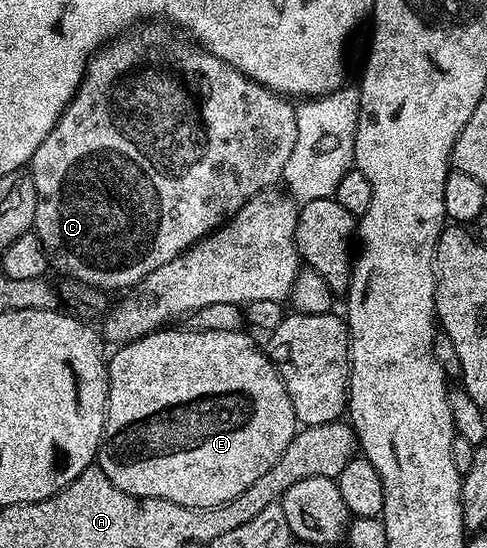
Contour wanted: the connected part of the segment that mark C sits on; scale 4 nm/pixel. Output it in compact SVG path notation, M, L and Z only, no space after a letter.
M164 21L145 22L139 29L129 30L101 46L89 59L84 80L80 82L68 108L60 114L54 129L50 129L46 141L38 145L30 164L30 174L36 190L34 230L42 241L51 266L55 270L57 267L58 270L65 271L63 274L67 278L77 279L91 287L99 287L105 293L135 287L150 273L154 273L158 265L166 265L166 261L178 257L187 247L195 245L202 236L224 224L231 215L238 213L238 209L242 209L242 205L246 205L246 201L250 201L250 197L260 191L275 188L283 180L286 161L290 161L290 153L294 153L294 141L298 137L296 107L288 103L291 102L285 96L248 79L226 61L205 51L183 30L173 29Z

